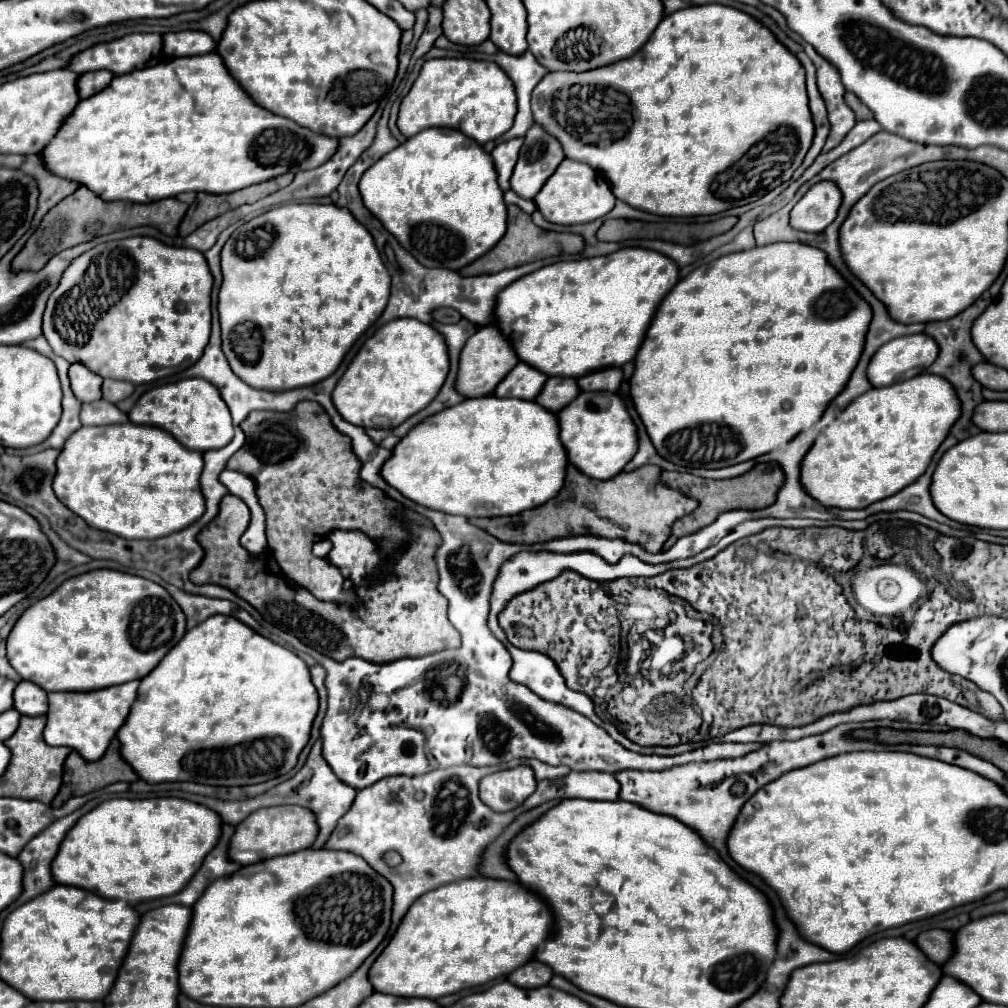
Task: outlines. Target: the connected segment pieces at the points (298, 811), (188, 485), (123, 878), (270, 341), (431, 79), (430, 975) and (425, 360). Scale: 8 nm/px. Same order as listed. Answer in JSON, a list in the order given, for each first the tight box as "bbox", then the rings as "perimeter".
[{"bbox":[229,805,319,865],"perimeter":[[[281,805],[281,807],[259,809],[237,825],[235,835],[231,837],[229,857],[241,865],[251,865],[261,859],[289,855],[301,849],[309,849],[311,843],[315,843],[317,833],[319,833],[319,827],[315,827],[315,815],[311,815],[307,807]]]},{"bbox":[53,423,205,539],"perimeter":[[[133,423],[81,427],[71,435],[71,439],[67,439],[57,457],[53,489],[63,505],[99,531],[109,531],[123,539],[159,539],[183,531],[183,527],[189,527],[189,523],[195,523],[203,515],[205,497],[199,487],[201,471],[203,455],[183,447],[171,433],[159,427]]]},{"bbox":[51,797,221,905],"perimeter":[[[177,797],[155,799],[109,799],[83,815],[69,831],[55,863],[51,865],[55,881],[97,893],[105,899],[123,899],[129,905],[169,897],[179,893],[203,865],[207,853],[219,843],[221,817],[213,809]]]},{"bbox":[219,203,391,391],"perimeter":[[[289,203],[283,207],[275,207],[249,223],[237,227],[233,235],[227,239],[221,251],[221,269],[223,269],[223,285],[219,291],[219,317],[221,317],[221,333],[223,333],[223,351],[225,357],[237,377],[241,377],[247,385],[257,387],[261,391],[291,391],[299,387],[309,387],[311,383],[319,383],[333,375],[341,365],[343,357],[349,353],[353,343],[379,319],[389,299],[391,277],[387,267],[381,261],[381,255],[371,239],[371,233],[351,215],[349,209],[337,205],[317,205],[317,203]]]},{"bbox":[397,59,515,145],"perimeter":[[[429,59],[423,63],[411,91],[401,101],[397,127],[405,137],[413,137],[427,127],[455,127],[483,145],[511,129],[515,111],[515,87],[497,63],[475,59]]]},{"bbox":[369,877,551,999],"perimeter":[[[479,877],[453,881],[421,895],[409,907],[397,933],[383,949],[383,953],[375,959],[369,971],[369,981],[375,991],[399,997],[439,999],[445,995],[453,995],[463,989],[491,983],[497,977],[509,975],[517,967],[531,961],[535,957],[535,949],[539,949],[549,939],[551,927],[551,907],[547,903],[541,903],[541,897],[521,883]]]},{"bbox":[333,319,449,429],"perimeter":[[[393,319],[369,337],[333,391],[333,403],[349,423],[365,429],[393,429],[425,409],[449,375],[443,335],[417,319]]]}]

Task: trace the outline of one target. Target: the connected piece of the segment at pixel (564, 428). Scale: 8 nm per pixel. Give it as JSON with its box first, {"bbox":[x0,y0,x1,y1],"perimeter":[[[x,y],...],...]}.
{"bbox":[557,391,639,479],"perimeter":[[[589,391],[579,393],[563,411],[557,413],[561,427],[561,441],[567,449],[569,463],[593,479],[611,479],[635,457],[639,449],[637,425],[633,423],[625,401],[617,393]]]}

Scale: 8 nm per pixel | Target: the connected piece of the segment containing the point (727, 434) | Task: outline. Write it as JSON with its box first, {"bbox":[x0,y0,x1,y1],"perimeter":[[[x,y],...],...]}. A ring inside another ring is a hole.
{"bbox":[631,243,871,469],"perimeter":[[[771,243],[765,247],[753,247],[747,251],[723,255],[707,265],[697,267],[685,279],[681,279],[671,293],[659,305],[643,347],[635,357],[635,373],[631,377],[633,389],[631,399],[633,405],[661,457],[673,461],[683,467],[705,467],[705,469],[719,469],[737,465],[759,455],[765,455],[773,449],[783,447],[789,443],[797,433],[809,429],[817,423],[839,391],[847,385],[855,363],[859,363],[859,351],[863,351],[863,331],[867,331],[867,323],[871,323],[871,305],[861,299],[861,295],[847,283],[843,275],[837,273],[831,263],[827,263],[827,255],[821,249],[805,245],[805,243]]]}

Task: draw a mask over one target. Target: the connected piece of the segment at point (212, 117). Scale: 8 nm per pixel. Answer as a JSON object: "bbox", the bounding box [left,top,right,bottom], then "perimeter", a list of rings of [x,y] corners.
{"bbox":[41,53,337,203],"perimeter":[[[207,53],[169,59],[155,67],[113,77],[103,91],[77,103],[41,155],[43,165],[53,175],[89,187],[103,201],[153,203],[185,191],[231,193],[283,173],[315,169],[335,153],[337,143],[337,139],[317,135],[255,105],[229,75],[221,57]]]}

